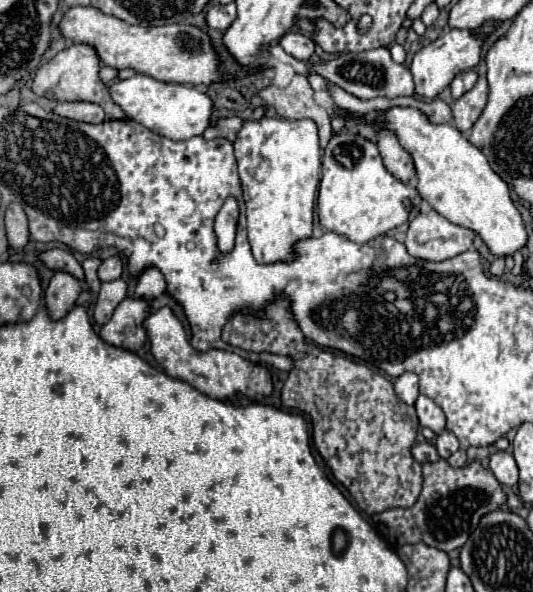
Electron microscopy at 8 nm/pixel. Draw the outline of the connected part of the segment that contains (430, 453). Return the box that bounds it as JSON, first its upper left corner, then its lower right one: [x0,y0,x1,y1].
[412,441,438,463]

